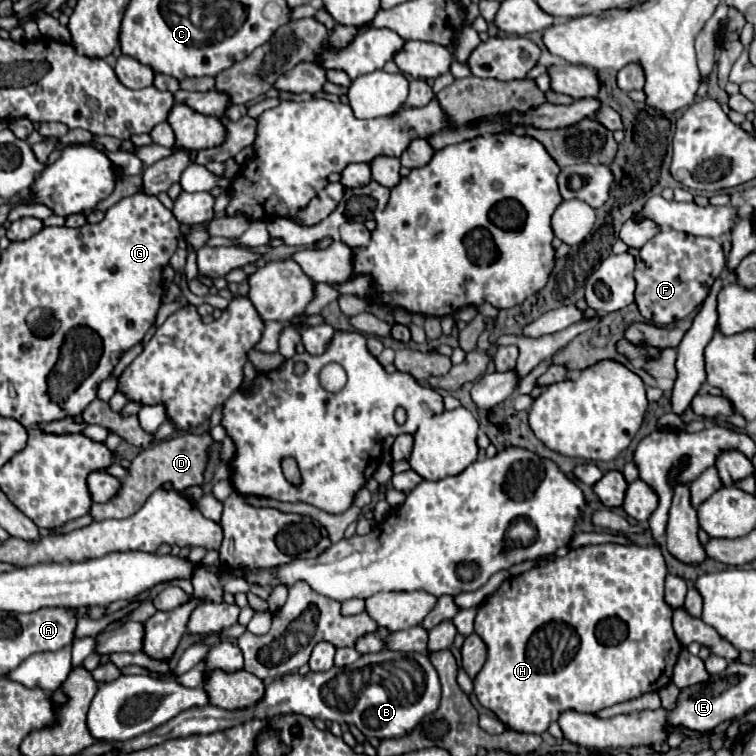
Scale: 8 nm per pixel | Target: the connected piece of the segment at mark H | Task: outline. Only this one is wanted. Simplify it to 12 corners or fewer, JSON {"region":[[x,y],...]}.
{"region":[[588,545],[478,605],[474,693],[544,733],[654,691],[658,547]]}

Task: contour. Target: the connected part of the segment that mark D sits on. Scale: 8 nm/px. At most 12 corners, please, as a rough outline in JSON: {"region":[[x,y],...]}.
{"region":[[180,433],[142,451],[94,521],[134,515],[164,483],[202,485],[208,433]]}

